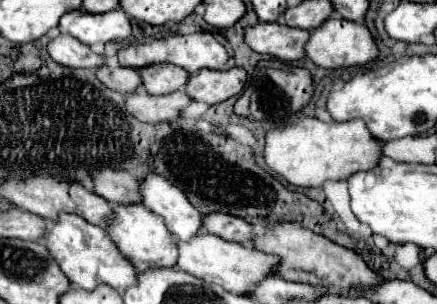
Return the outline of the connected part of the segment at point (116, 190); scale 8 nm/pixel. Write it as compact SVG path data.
M93 171L95 193L105 197L109 203L141 203L139 201L139 181L129 171Z

